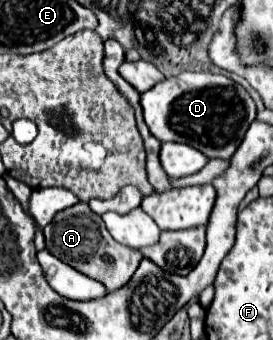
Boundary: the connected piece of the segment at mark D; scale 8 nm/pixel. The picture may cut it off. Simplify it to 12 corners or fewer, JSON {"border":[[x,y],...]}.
{"border":[[181,72],[141,94],[151,134],[229,160],[257,118],[249,92]]}

